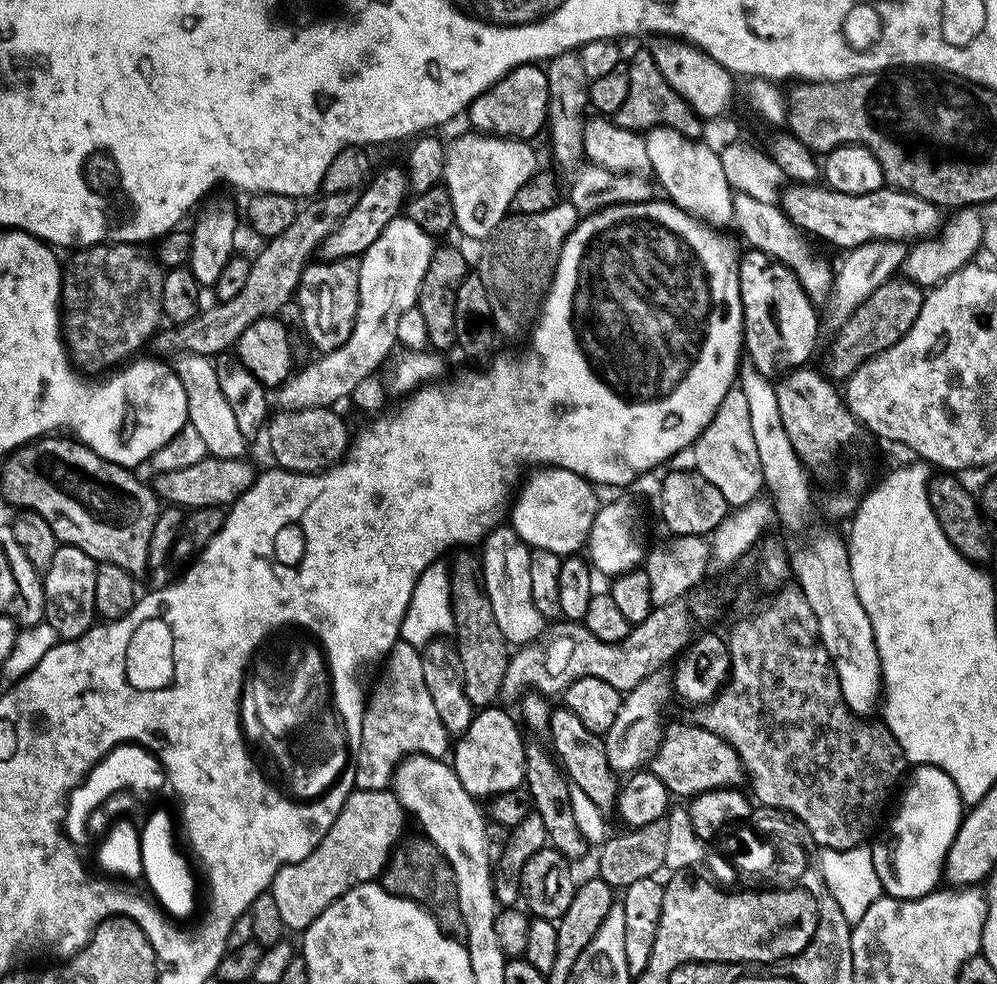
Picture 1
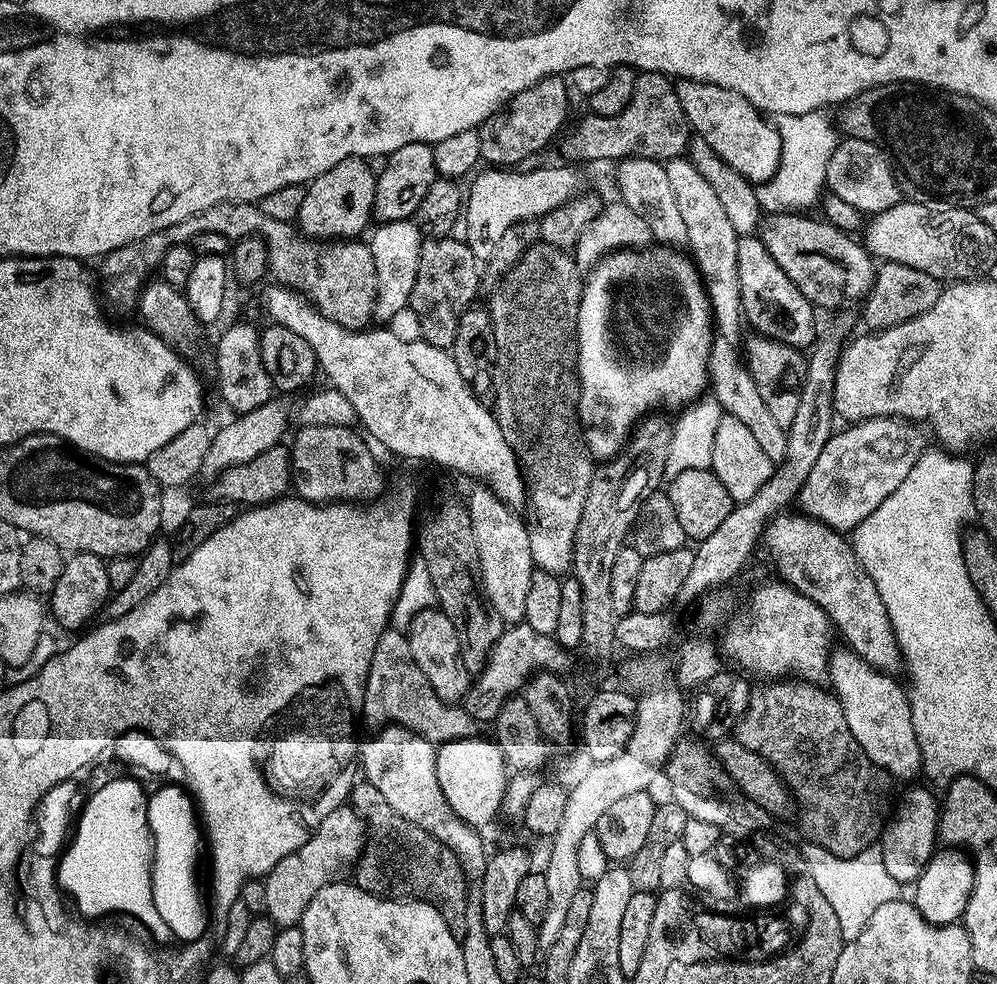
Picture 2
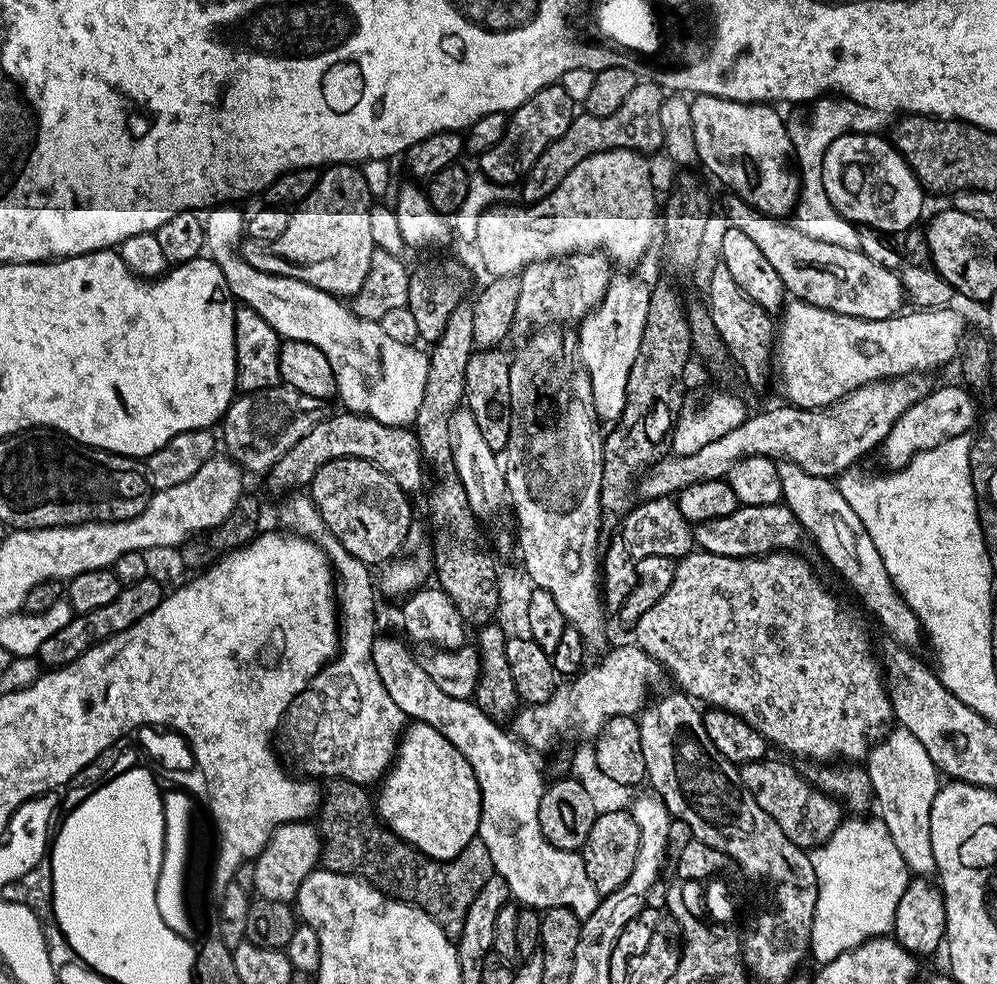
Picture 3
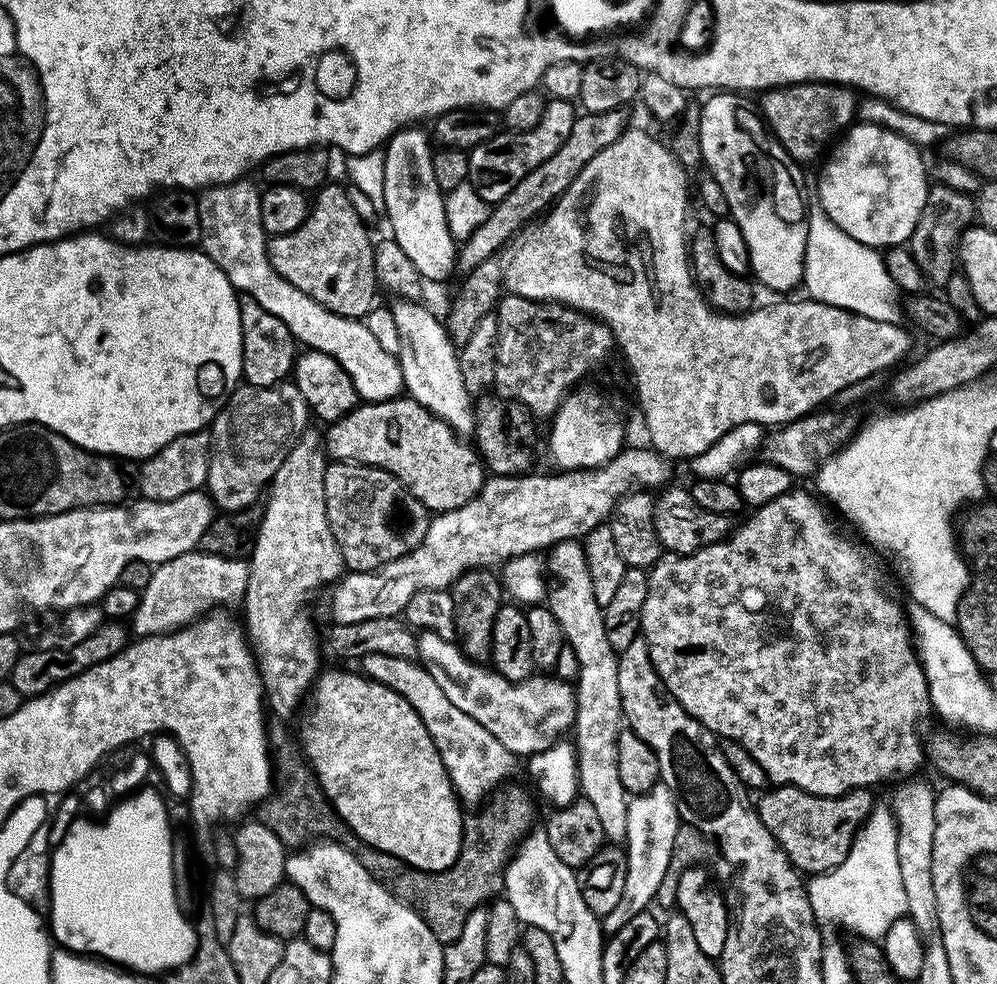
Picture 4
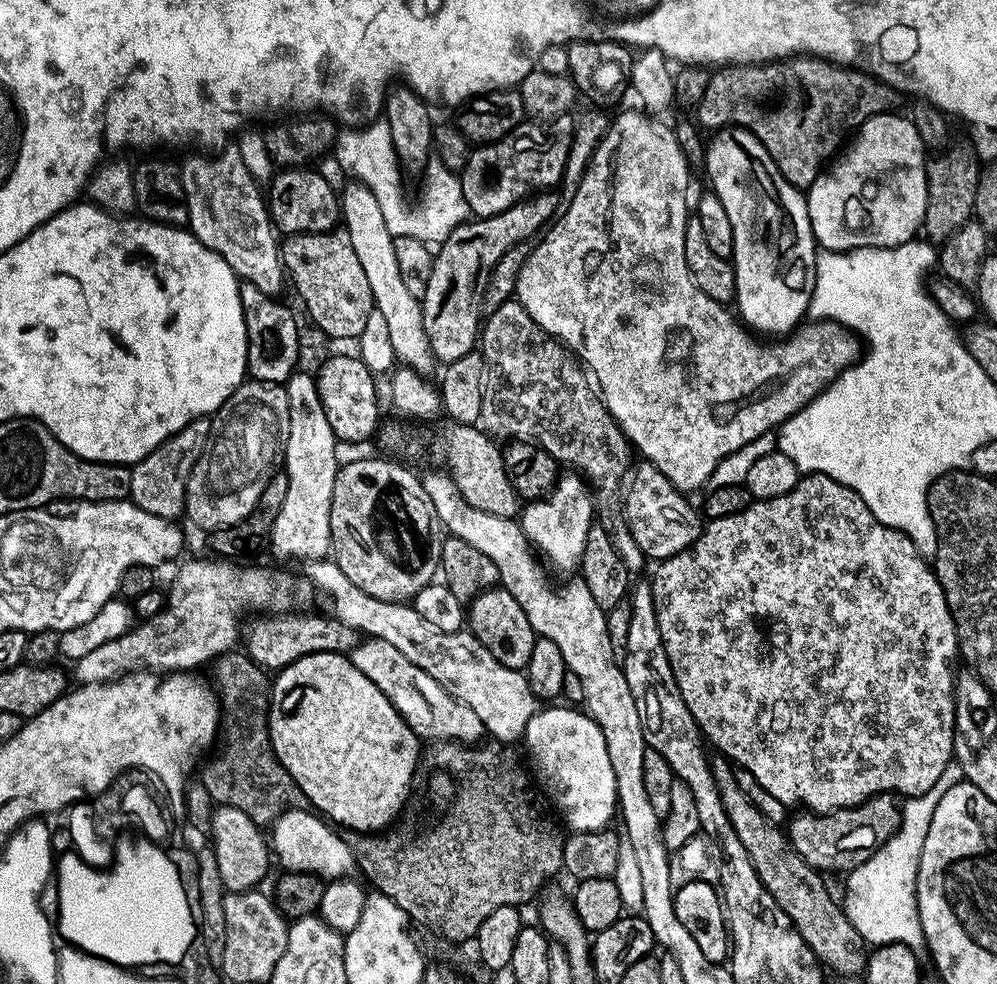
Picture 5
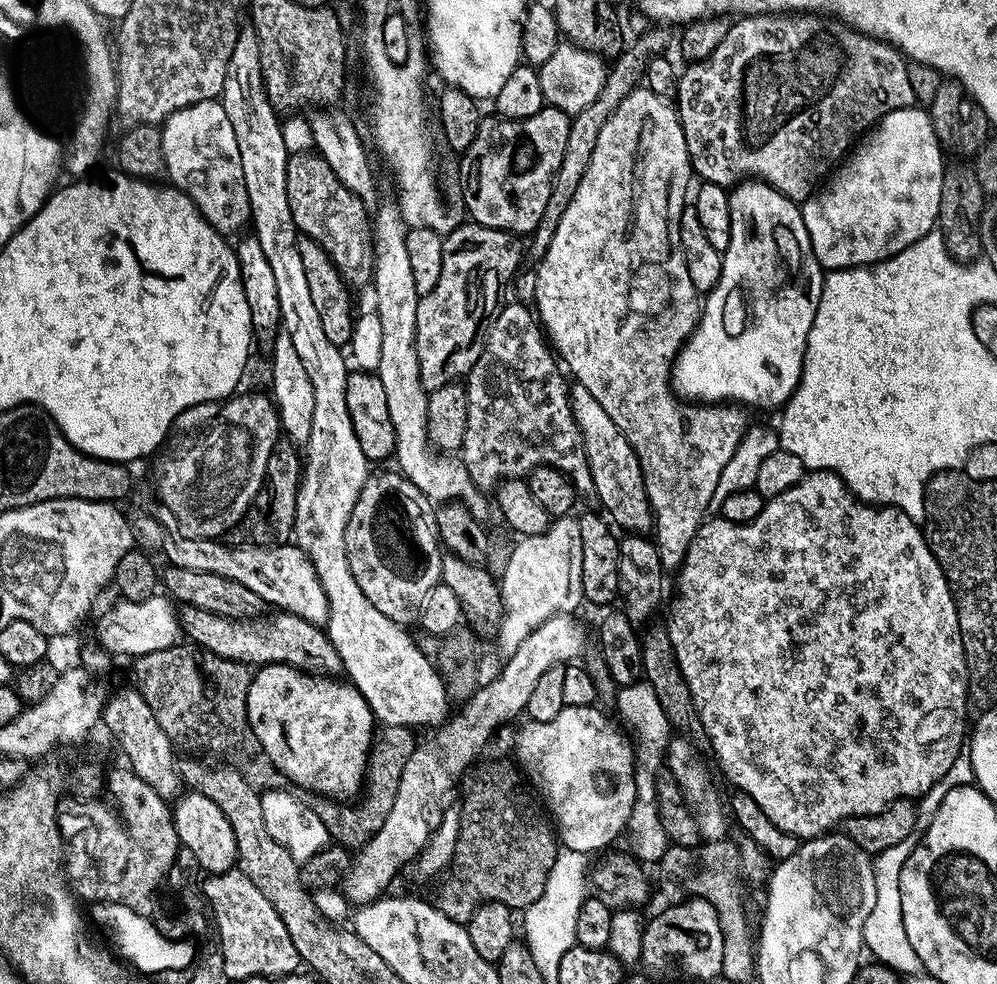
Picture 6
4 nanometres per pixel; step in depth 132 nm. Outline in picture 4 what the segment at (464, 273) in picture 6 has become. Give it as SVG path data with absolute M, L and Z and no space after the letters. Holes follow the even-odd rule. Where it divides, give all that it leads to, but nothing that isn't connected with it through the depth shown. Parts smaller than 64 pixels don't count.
M610 110L606 114L594 114L584 112L577 115L574 122L574 130L570 130L566 142L542 162L510 194L499 204L489 211L488 217L472 234L468 240L463 241L458 248L458 264L461 269L469 270L478 266L479 263L493 259L497 255L496 251L519 230L523 224L528 224L536 215L539 217L545 210L551 209L552 205L560 199L560 195L572 185L574 178L606 146L610 146L619 136L629 127L628 120L624 117L625 113L621 110Z

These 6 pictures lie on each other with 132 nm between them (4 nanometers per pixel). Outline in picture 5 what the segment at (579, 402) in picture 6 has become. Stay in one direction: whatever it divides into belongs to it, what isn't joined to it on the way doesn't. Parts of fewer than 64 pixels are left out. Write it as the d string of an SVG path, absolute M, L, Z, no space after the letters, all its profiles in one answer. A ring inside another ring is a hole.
M641 459L639 463L631 469L626 491L622 496L624 517L634 542L638 542L638 550L642 550L649 561L659 562L686 550L699 538L702 516L697 509L697 513L692 509L692 504L688 501L691 499L674 487L666 474L658 470L658 466L646 459Z

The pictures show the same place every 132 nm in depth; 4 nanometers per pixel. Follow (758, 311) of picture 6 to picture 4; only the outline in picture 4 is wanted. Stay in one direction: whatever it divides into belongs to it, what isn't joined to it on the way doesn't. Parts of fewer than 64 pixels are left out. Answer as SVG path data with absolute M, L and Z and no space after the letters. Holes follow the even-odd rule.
M727 90L717 91L708 101L703 101L702 114L702 154L703 163L708 164L707 171L722 186L726 194L728 216L742 230L750 254L748 263L751 275L761 280L776 294L788 294L791 288L799 289L804 279L804 255L806 254L806 234L808 233L808 213L810 204L804 201L800 193L800 180L796 177L797 161L793 160L786 149L779 144L775 136L768 131L759 111L747 104L743 95Z

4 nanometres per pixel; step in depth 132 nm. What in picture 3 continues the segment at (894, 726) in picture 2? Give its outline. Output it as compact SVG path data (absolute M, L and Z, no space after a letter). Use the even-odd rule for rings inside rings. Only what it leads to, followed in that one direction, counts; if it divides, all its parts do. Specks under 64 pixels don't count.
M896 726L873 743L866 757L866 771L872 783L875 807L880 807L879 819L890 830L890 838L894 838L894 846L898 846L898 854L902 854L909 873L920 878L931 877L936 863L934 846L930 846L930 810L942 787L942 776L934 762L930 762L930 754L926 754L922 742L910 730Z

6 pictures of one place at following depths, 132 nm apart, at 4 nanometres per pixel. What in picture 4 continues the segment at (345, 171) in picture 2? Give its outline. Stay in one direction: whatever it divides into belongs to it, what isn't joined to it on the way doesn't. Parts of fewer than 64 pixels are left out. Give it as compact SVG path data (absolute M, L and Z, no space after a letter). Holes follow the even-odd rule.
M329 182L315 193L306 222L298 230L268 240L268 261L290 286L302 290L326 310L358 320L367 317L378 304L374 240L368 237L368 228L358 210L354 210L348 188Z

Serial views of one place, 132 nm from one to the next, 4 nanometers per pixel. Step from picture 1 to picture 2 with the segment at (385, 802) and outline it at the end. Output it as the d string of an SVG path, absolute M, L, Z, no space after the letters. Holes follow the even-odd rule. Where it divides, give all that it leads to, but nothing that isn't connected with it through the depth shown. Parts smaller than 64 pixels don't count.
M351 803L344 804L338 810L330 810L330 814L326 814L326 818L322 818L320 825L313 828L310 839L301 848L294 850L294 854L286 854L286 858L282 858L282 862L278 862L278 866L271 868L267 876L263 877L262 881L266 888L265 913L267 916L280 928L299 925L310 898L314 898L314 894L318 894L318 890L322 890L326 886L341 883L347 877L344 875L347 872L349 875L355 869L360 851L364 848L365 835L364 819L357 814Z

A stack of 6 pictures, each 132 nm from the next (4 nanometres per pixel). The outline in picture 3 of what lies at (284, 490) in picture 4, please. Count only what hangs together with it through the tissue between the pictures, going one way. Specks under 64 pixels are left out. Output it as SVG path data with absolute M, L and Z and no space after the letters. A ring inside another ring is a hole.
M292 494L285 500L288 501L280 512L280 520L284 523L281 525L307 540L315 540L334 569L340 631L338 655L329 660L292 700L290 732L307 750L328 743L319 763L329 777L351 778L356 784L372 786L391 769L406 727L398 702L386 694L386 686L382 686L382 678L378 678L378 670L374 666L372 644L378 635L376 604L372 601L374 576L368 573L371 572L369 565L354 558L337 542L326 522L322 522L322 514L318 514L311 495ZM340 752L352 752L352 756L340 760Z

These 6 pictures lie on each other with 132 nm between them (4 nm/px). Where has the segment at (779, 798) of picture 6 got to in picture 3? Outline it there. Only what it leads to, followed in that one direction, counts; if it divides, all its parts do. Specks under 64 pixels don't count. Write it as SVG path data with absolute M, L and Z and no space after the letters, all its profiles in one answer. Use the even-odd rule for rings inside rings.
M703 550L689 552L677 563L674 582L670 582L670 590L666 590L666 594L662 594L662 598L658 598L658 602L654 602L654 606L650 606L650 610L646 610L646 614L642 614L642 618L634 626L636 632L634 643L650 658L656 660L664 670L669 673L672 671L676 675L677 682L681 684L679 687L689 697L697 701L705 700L705 705L724 708L727 712L740 716L765 740L775 747L777 744L782 751L789 752L792 756L809 756L810 759L816 760L812 762L863 761L873 743L885 735L886 729L894 720L892 703L888 697L877 653L873 651L871 638L860 629L859 622L854 617L840 612L839 602L828 593L827 586L812 573L811 566L802 557L792 555L796 554L781 550L769 552L766 556L747 556L743 560L726 558Z

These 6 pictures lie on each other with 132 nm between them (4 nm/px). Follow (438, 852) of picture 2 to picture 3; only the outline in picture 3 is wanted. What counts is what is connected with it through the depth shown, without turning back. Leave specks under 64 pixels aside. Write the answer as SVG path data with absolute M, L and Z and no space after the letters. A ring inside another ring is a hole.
M332 778L327 782L329 784L323 785L318 809L322 841L320 864L330 872L347 872L349 876L360 877L389 900L414 905L434 918L434 922L442 926L442 934L455 942L462 934L470 902L474 902L478 890L482 890L494 874L490 850L486 850L477 838L471 840L466 850L453 860L431 860L384 827L374 811L373 799L365 785L356 784L351 778Z

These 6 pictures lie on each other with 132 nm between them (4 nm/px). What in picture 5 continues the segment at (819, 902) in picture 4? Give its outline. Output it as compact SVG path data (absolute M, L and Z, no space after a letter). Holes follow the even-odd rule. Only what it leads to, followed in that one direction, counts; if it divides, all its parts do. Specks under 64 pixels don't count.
M951 767L942 770L938 782L921 796L913 796L903 805L900 825L894 835L866 862L847 873L848 893L842 896L844 912L854 922L858 934L869 945L905 944L912 952L925 951L924 935L916 905L916 875L918 858L922 854L922 842L926 842L926 830L930 830L930 818L946 790L958 783Z

